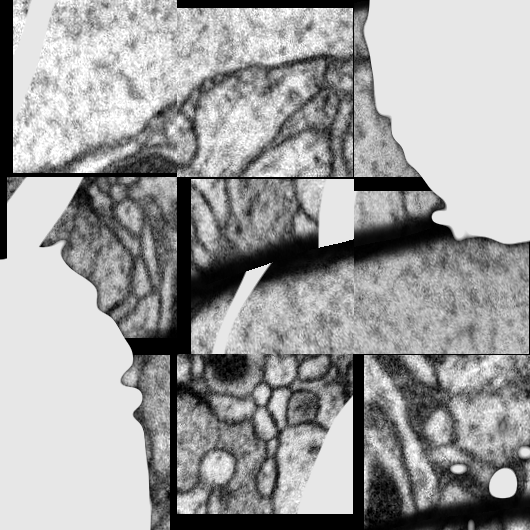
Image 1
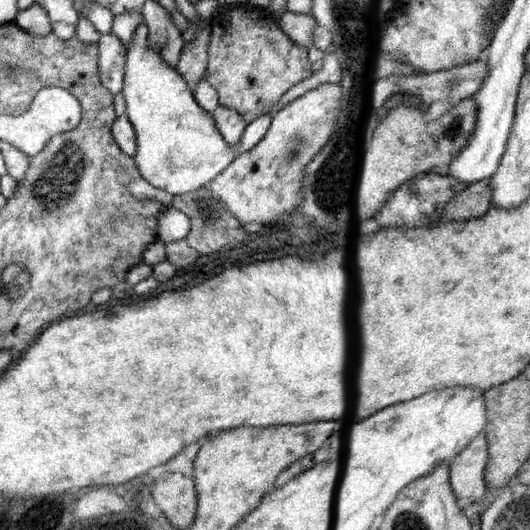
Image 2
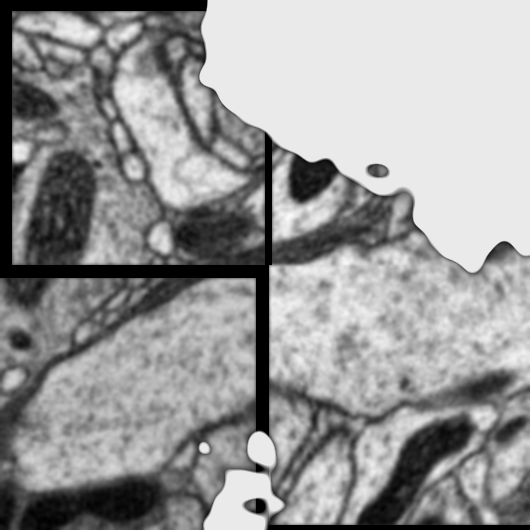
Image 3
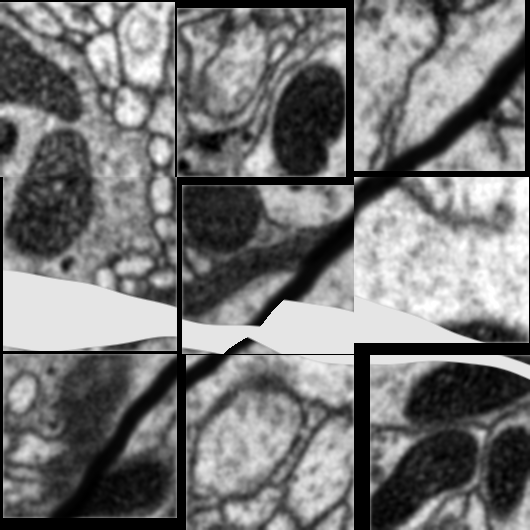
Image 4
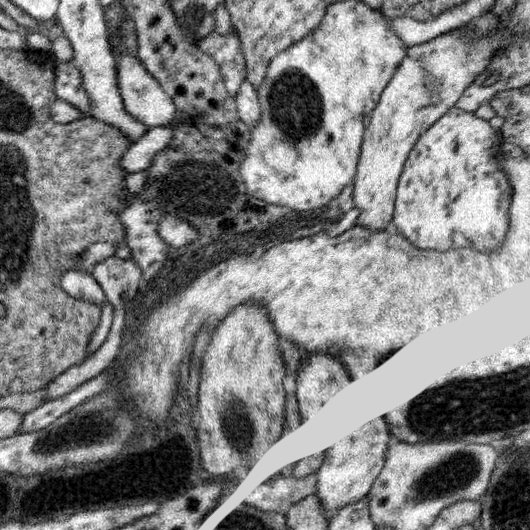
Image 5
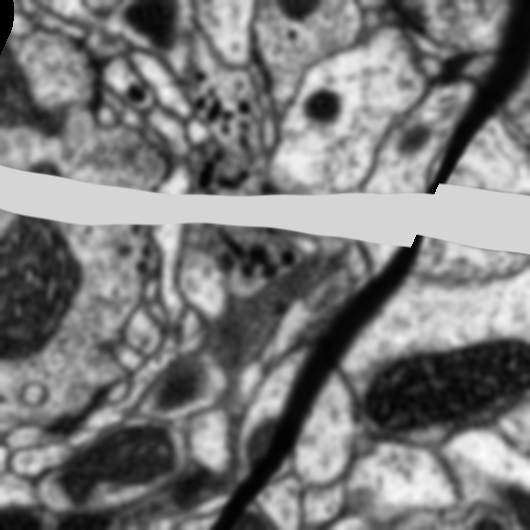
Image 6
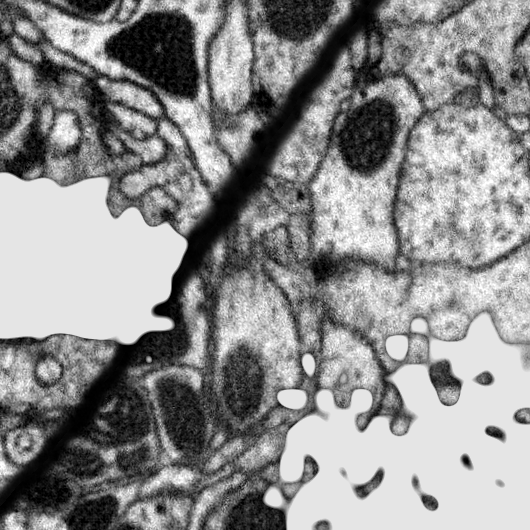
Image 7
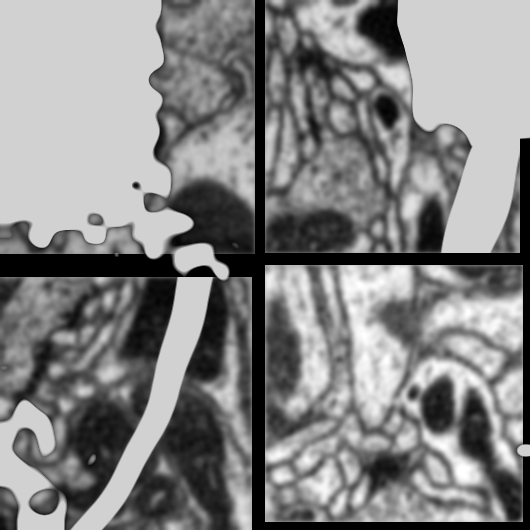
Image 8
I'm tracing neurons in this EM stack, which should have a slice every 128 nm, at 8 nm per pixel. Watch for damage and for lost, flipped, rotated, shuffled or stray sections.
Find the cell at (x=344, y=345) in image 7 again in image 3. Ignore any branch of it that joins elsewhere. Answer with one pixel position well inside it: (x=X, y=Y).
(x=320, y=499)

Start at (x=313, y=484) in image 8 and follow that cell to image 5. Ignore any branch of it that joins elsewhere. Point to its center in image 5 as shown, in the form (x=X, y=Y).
(x=309, y=525)

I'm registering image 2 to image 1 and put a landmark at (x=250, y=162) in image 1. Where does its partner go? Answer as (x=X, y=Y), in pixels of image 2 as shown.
(x=240, y=517)

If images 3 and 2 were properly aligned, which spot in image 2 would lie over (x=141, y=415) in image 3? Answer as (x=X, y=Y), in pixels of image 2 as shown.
(x=156, y=402)

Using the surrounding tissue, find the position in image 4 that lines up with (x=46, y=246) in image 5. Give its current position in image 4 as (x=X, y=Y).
(x=92, y=242)

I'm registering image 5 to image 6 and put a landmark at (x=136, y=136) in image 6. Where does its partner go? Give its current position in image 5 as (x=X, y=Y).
(x=100, y=129)

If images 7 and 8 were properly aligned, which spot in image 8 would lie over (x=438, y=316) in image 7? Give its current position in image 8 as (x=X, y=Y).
(x=453, y=317)

